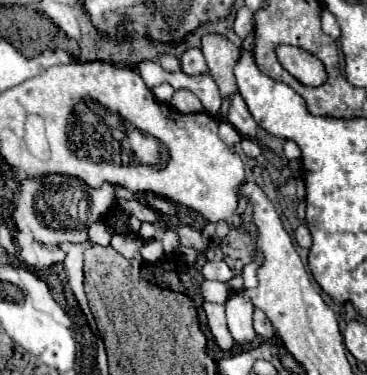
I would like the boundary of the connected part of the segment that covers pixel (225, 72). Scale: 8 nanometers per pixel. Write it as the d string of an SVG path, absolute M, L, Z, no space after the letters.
M208 33L202 37L202 53L206 57L208 71L220 89L220 95L226 95L226 97L234 95L238 87L236 87L232 69L236 65L240 49L228 37Z

